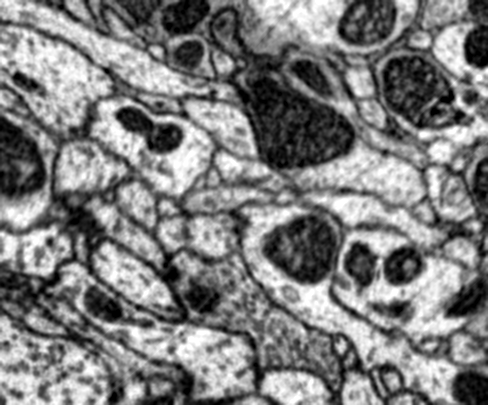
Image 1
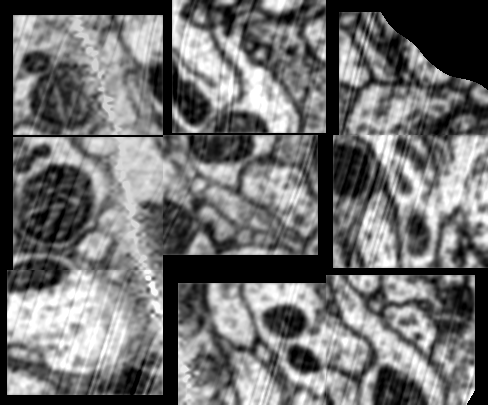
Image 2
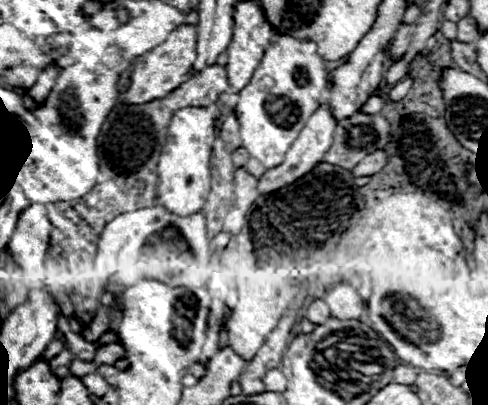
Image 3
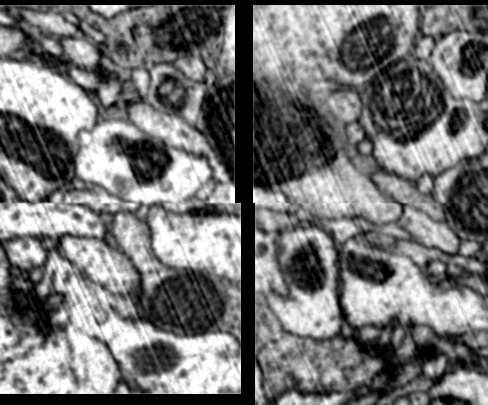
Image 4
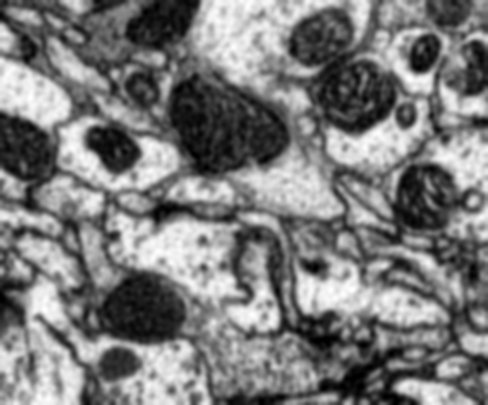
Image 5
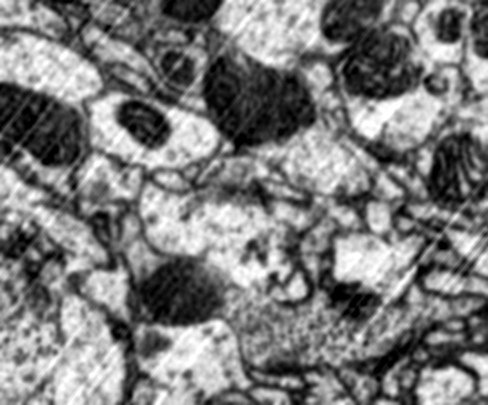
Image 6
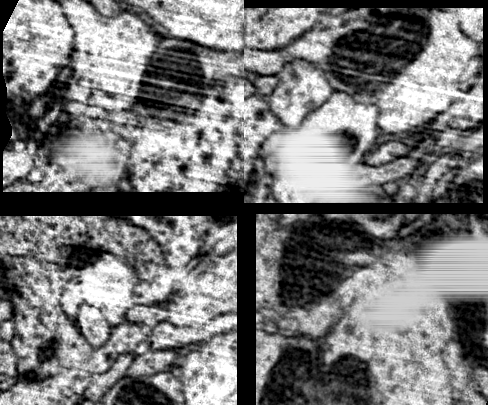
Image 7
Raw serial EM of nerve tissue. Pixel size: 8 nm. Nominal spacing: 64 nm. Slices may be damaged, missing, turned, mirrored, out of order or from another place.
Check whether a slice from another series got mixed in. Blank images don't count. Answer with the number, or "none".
none

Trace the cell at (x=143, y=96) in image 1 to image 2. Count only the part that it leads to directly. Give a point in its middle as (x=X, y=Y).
(x=265, y=354)

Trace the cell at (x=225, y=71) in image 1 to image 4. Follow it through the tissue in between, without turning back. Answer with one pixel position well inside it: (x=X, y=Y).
(x=193, y=67)

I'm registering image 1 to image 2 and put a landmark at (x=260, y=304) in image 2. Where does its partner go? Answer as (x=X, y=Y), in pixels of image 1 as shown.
(x=195, y=135)

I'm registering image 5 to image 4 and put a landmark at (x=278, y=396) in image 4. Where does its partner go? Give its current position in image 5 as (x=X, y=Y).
(x=226, y=395)

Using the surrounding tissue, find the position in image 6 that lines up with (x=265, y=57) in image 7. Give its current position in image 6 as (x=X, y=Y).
(x=96, y=224)

